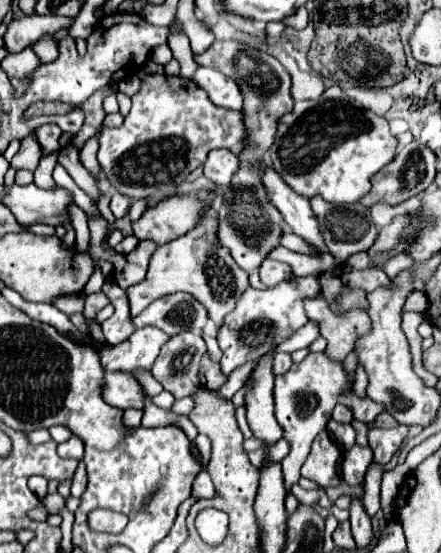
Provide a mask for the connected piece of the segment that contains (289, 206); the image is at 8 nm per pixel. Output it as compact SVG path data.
M271 167L265 169L263 181L265 181L265 187L269 189L269 199L273 199L273 205L281 211L291 231L301 239L305 239L309 245L313 245L319 253L329 253L321 237L321 229L317 225L315 213L309 205L309 199L293 193L293 189L289 189L289 185L285 185Z

